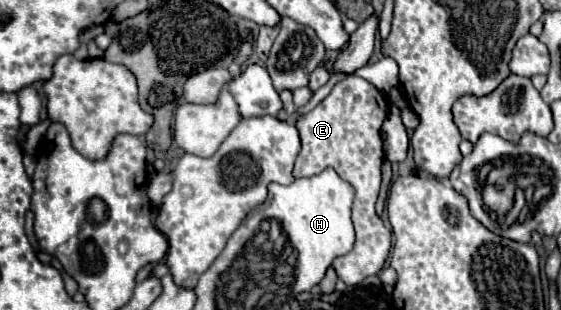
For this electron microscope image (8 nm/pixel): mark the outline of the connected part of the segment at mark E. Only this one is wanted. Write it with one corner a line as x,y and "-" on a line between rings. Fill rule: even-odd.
349,76
337,82
329,96
323,98
311,112
295,118
301,138
301,152
293,170
295,178
315,176
331,166
355,188
353,224
357,242
351,252
335,258
331,264
339,280
343,280
347,286
355,286
367,276
375,276
385,266
391,250
391,232
383,226
383,220
375,212
375,202
381,188
381,164
385,160
381,126
387,118
387,110
389,102
381,90
363,78

